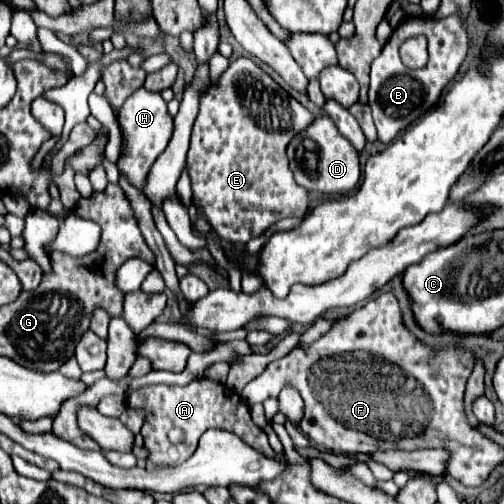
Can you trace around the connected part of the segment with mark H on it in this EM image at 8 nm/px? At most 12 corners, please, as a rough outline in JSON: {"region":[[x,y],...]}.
{"region":[[141,87],[117,113],[117,167],[143,191],[171,141],[161,95]]}

